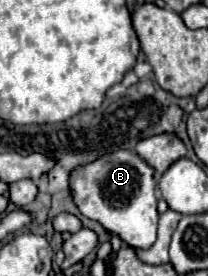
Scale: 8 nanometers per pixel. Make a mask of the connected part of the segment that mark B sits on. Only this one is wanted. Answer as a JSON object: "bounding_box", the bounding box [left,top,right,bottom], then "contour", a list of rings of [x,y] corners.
{"bounding_box":[72,151,158,249],"contour":[[[116,151],[96,159],[90,165],[72,171],[72,197],[78,209],[100,221],[108,231],[120,235],[120,239],[134,249],[148,249],[156,241],[158,211],[156,211],[156,175],[134,151]]]}

